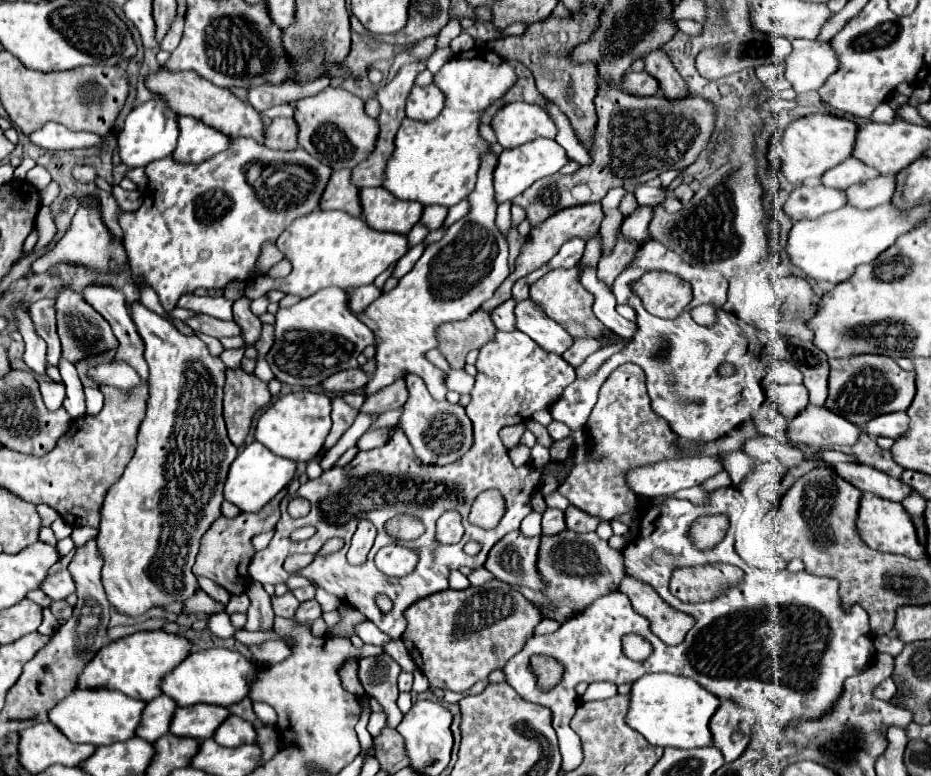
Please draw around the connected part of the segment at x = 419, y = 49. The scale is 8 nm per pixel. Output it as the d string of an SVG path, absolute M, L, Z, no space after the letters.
M426 38L422 42L418 42L414 48L412 48L412 54L420 60L424 60L426 56L430 56L434 52L434 46L436 46L436 38Z

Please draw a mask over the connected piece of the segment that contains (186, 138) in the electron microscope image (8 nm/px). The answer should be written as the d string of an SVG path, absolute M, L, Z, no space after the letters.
M178 116L178 128L180 138L172 158L180 164L200 164L228 148L230 138L226 134L206 126L196 118Z

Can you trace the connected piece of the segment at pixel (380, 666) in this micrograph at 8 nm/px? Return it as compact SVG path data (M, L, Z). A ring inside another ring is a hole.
M386 654L368 656L368 658L360 660L358 678L360 678L366 694L370 698L376 698L382 704L390 728L396 728L402 720L402 712L396 704L396 698L398 698L396 678L400 672L402 672L402 668L398 664L394 664L394 660L390 660L390 656L386 656Z

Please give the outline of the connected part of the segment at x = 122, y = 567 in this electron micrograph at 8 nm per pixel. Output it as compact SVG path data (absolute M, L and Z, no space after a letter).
M140 302L132 306L132 320L146 344L144 358L148 362L148 402L146 416L138 430L136 454L128 462L120 480L108 490L102 504L102 520L98 528L98 548L104 556L102 584L110 604L128 614L140 616L154 604L188 600L196 592L196 576L192 574L200 540L210 524L220 516L222 486L238 448L228 440L222 418L222 388L226 366L220 358L210 356L198 336L182 336L176 326L144 308Z

